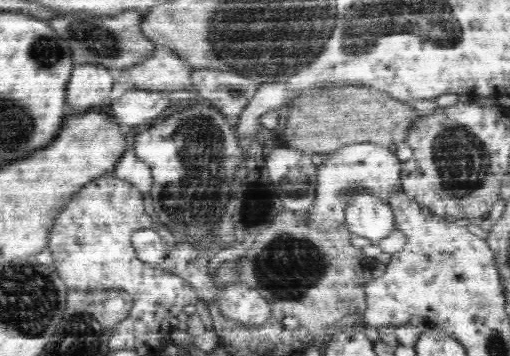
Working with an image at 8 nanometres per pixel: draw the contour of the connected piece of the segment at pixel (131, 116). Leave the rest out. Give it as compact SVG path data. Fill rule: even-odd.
M127 90L121 98L113 100L111 114L127 126L143 124L145 120L157 118L165 108L171 106L169 91L165 90Z

